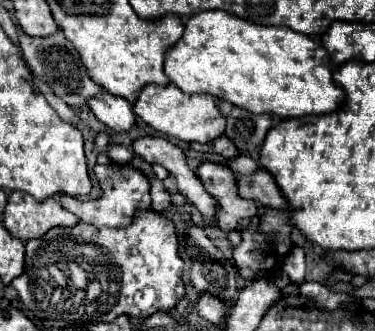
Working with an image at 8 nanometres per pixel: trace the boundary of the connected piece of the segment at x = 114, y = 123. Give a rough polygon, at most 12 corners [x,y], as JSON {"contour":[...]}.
{"contour":[[101,91],[87,105],[117,133],[135,125],[123,97]]}

